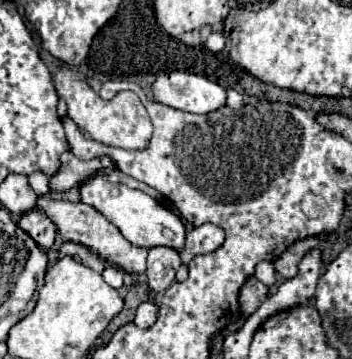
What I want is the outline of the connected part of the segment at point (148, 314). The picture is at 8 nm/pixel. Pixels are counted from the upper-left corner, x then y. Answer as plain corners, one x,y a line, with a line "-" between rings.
144,302
138,312
136,312
136,318
134,318
134,324
138,328
150,328
154,322
156,322
156,314
158,314
158,308
154,302

